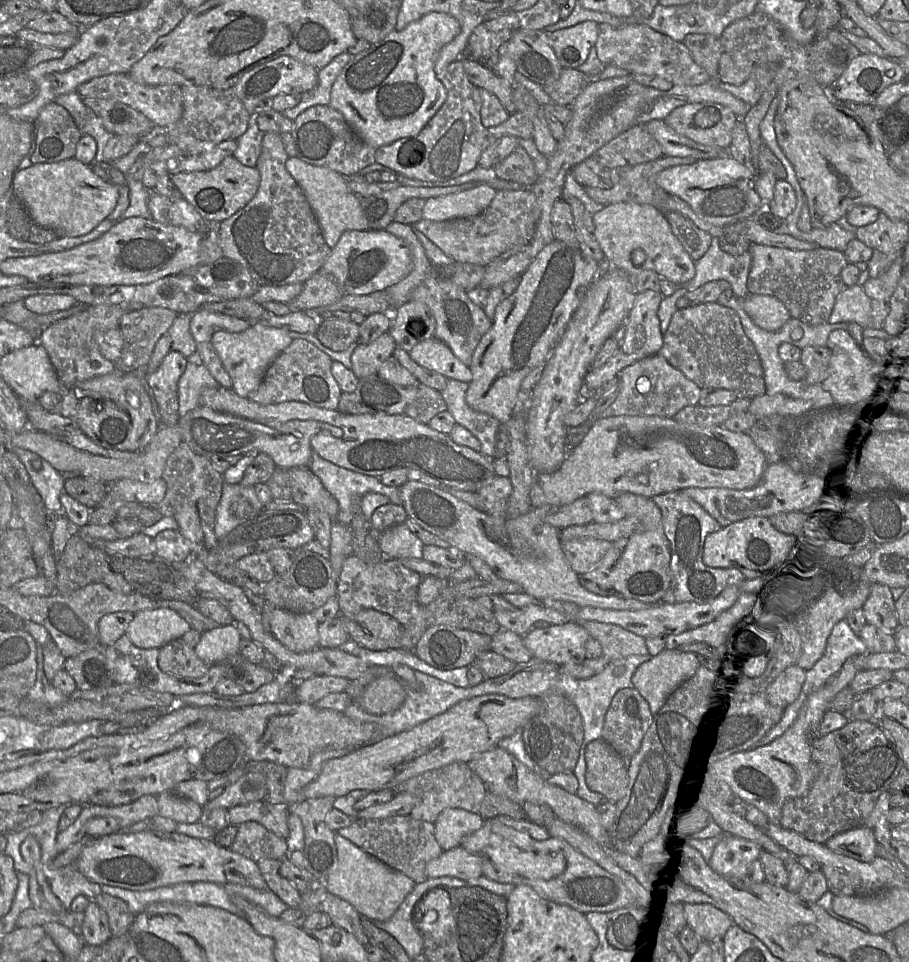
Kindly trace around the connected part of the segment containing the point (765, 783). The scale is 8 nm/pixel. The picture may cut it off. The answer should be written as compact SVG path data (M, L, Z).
M856 657L848 658L830 681L807 697L796 720L781 736L765 745L737 752L718 761L712 766L710 774L726 783L738 801L758 808L767 816L769 823L780 825L784 803L806 795L811 787L812 739L819 735L818 729L830 702L850 686L860 670L862 669L857 665Z

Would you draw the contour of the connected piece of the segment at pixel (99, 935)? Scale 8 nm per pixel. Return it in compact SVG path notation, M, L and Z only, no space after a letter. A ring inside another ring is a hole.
M93 900L84 911L81 939L84 945L100 946L112 937L108 916Z

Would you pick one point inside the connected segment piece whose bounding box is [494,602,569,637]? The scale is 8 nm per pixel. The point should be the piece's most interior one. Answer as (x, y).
(520, 621)

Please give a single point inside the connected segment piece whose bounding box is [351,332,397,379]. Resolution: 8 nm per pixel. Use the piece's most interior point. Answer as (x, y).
(366, 359)

